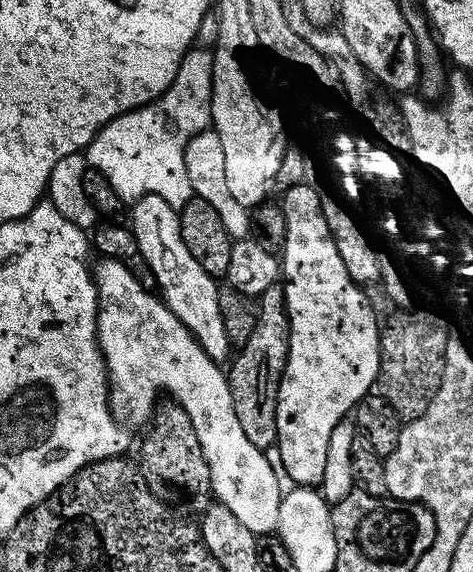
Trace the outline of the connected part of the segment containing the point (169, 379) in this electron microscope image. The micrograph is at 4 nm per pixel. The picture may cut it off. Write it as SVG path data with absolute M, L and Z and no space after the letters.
M100 258L97 263L94 277L100 307L96 313L96 338L108 370L113 418L129 427L143 427L165 390L165 395L190 416L194 432L198 432L202 456L210 464L215 501L230 508L253 534L272 534L278 524L281 475L274 462L272 467L269 455L254 448L242 433L225 371L200 347L168 305L153 291L144 289L124 265L113 258Z

